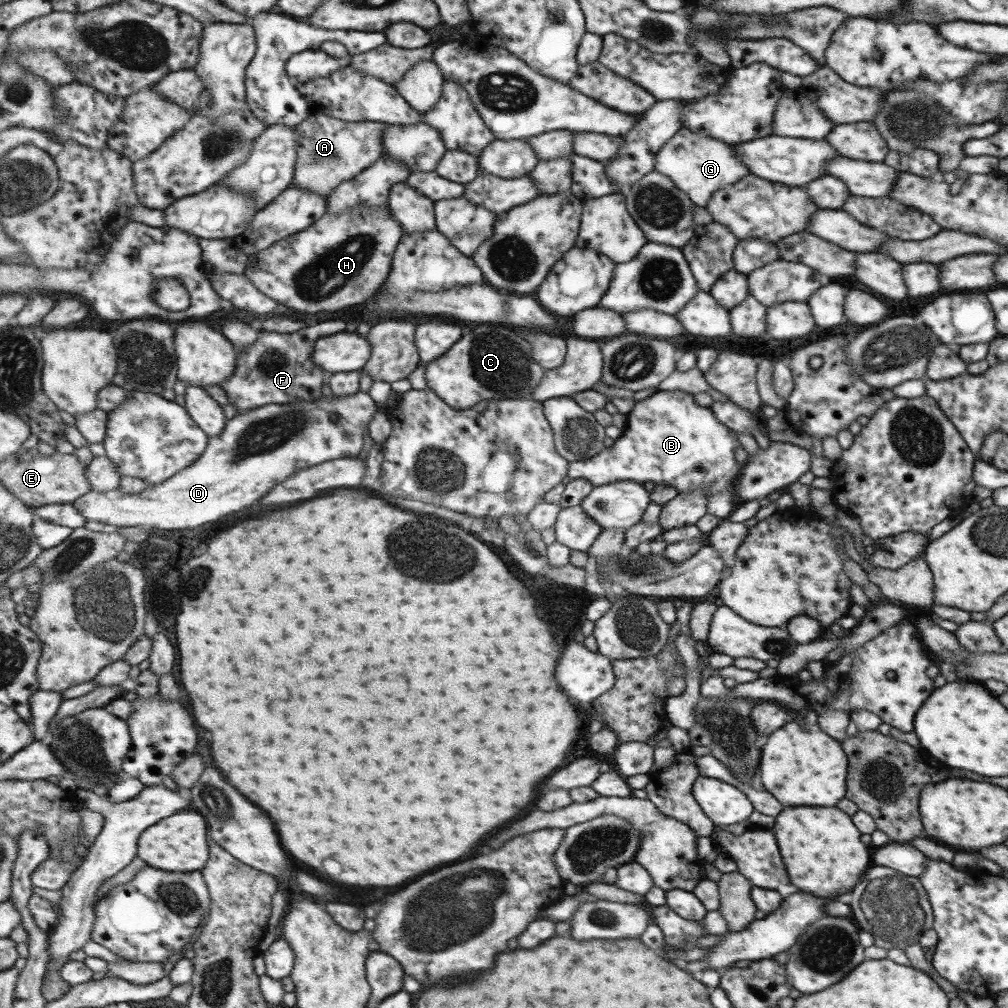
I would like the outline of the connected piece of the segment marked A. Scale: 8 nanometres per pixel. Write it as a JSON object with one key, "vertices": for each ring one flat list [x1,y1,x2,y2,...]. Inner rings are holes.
{"vertices":[[311,114,296,126,299,139,299,163,296,166,294,186,330,196,341,183,355,179,385,152,385,134,390,124,369,120,349,122,330,114]]}

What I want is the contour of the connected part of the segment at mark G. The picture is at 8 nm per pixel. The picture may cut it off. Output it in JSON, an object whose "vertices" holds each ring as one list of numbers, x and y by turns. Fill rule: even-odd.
{"vertices":[[683,127,657,153,656,171,665,173,683,191,686,192,696,206,703,207,713,193,731,186,741,180,741,176,749,174,748,167,741,162,739,151,733,143,715,137,701,136,690,128]]}

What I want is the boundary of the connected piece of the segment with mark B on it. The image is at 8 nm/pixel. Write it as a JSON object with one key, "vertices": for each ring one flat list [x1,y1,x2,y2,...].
{"vertices":[[658,391,634,405,627,414,622,435,608,451,585,461,570,462,568,476,571,480,585,478,595,486,634,480,667,484,679,493,701,489,707,494,708,514,724,520,735,506,737,446,739,442,731,429,721,424,712,409,697,406,694,394]]}

